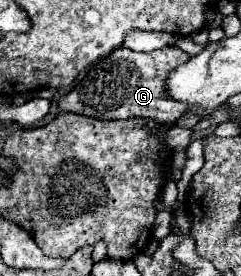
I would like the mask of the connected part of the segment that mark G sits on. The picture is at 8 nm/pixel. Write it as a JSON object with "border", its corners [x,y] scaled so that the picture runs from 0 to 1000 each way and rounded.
{"border":[[[730,163],[622,192],[564,192],[523,170],[498,170],[465,199],[382,236],[365,250],[365,272],[241,366],[241,395],[423,438],[622,424],[664,453],[722,453],[730,431],[747,431],[780,402],[780,380],[705,351],[689,322],[689,279],[780,214],[788,199],[739,178]]]}

